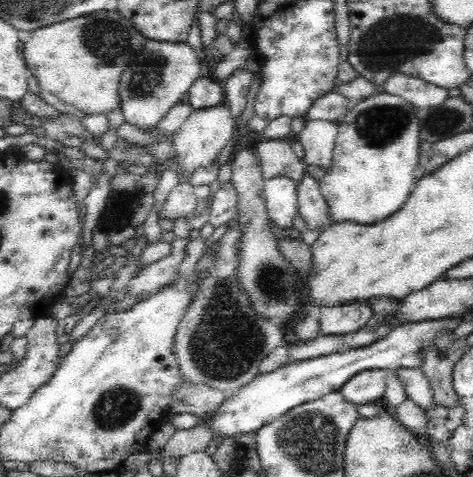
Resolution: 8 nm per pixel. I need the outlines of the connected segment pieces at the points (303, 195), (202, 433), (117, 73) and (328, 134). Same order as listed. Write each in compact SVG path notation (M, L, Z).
M308 172L296 187L299 215L306 222L308 230L324 230L332 225L328 205L319 188L319 182L308 175Z
M199 421L190 430L177 430L177 432L174 432L170 441L159 452L160 460L163 461L166 458L180 460L180 458L188 456L188 454L204 451L212 440L214 440L212 431L209 430L207 424Z
M102 9L90 15L80 15L78 18L55 22L33 30L28 41L22 44L21 54L35 89L48 90L60 102L74 106L90 116L90 114L106 114L120 109L118 90L120 78L133 68L132 63L147 39L136 26L132 25L132 21L124 18L118 10Z
M307 119L304 128L296 135L305 150L304 162L320 165L327 172L332 162L338 123L327 120Z

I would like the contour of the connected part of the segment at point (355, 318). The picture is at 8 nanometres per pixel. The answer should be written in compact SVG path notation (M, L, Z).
M354 304L338 307L323 307L319 318L319 335L344 337L363 329L375 316L369 306Z

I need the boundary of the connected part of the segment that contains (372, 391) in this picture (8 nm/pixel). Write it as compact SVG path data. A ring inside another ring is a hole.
M366 370L346 382L339 392L350 403L372 403L383 396L390 374L389 370Z

